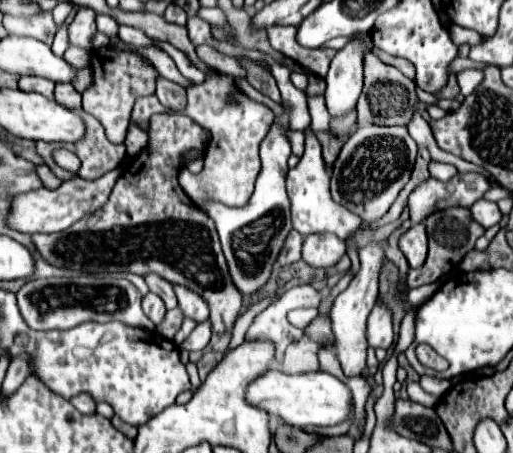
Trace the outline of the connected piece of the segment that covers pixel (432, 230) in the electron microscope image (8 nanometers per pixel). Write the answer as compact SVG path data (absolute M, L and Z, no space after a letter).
M449 207L443 211L437 211L425 219L427 235L429 235L429 255L423 267L407 273L407 287L419 287L427 283L435 283L439 277L449 273L455 265L461 263L465 253L469 253L475 247L475 241L485 233L485 229L471 217L469 209L465 207Z

